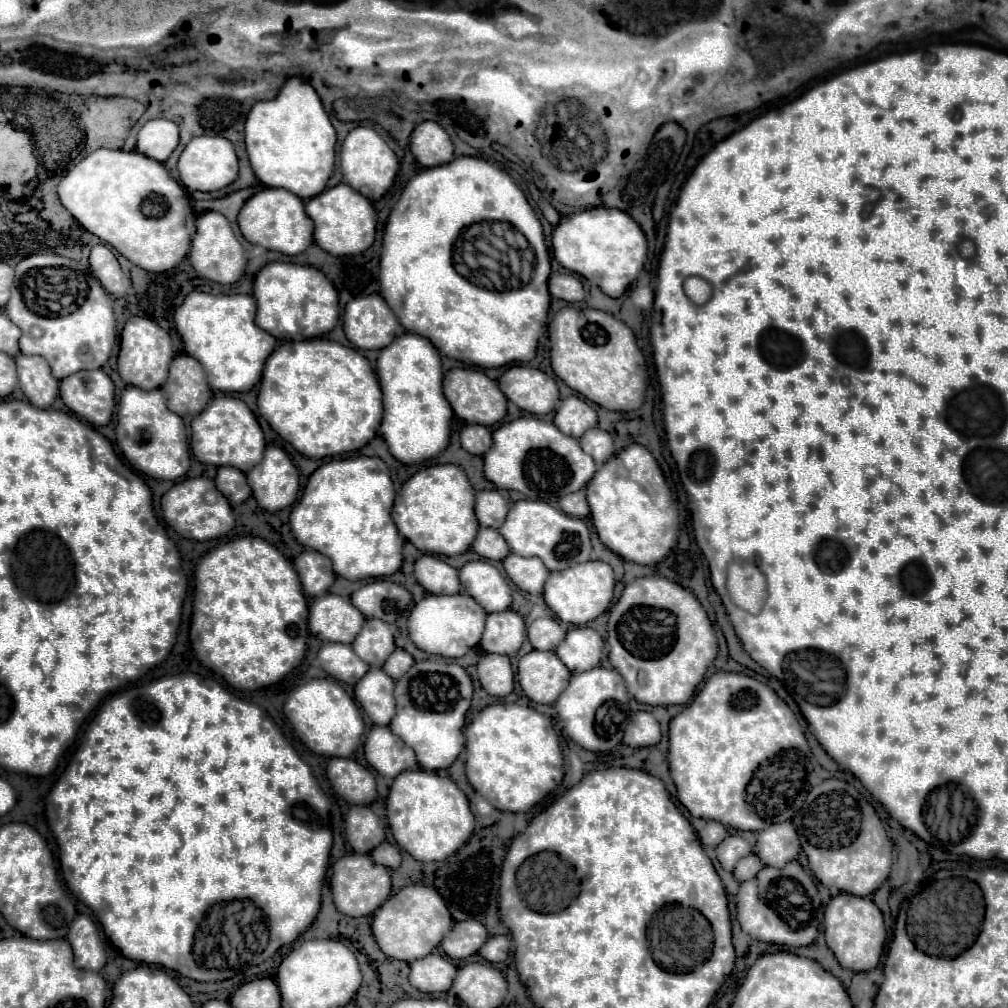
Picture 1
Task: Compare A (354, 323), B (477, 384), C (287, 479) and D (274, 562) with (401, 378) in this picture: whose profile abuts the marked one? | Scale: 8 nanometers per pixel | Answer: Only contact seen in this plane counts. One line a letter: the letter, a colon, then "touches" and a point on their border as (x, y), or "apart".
A: touches (392, 340)
B: touches (446, 396)
C: apart
D: apart

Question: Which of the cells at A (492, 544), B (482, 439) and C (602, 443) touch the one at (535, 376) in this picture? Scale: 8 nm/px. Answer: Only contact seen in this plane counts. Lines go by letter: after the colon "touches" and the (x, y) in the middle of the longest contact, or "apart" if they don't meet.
A: apart
B: apart
C: apart

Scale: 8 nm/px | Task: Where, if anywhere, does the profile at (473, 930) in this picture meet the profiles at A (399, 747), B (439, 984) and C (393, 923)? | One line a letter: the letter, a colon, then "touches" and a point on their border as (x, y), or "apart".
A: apart
B: touches (446, 956)
C: touches (446, 934)

